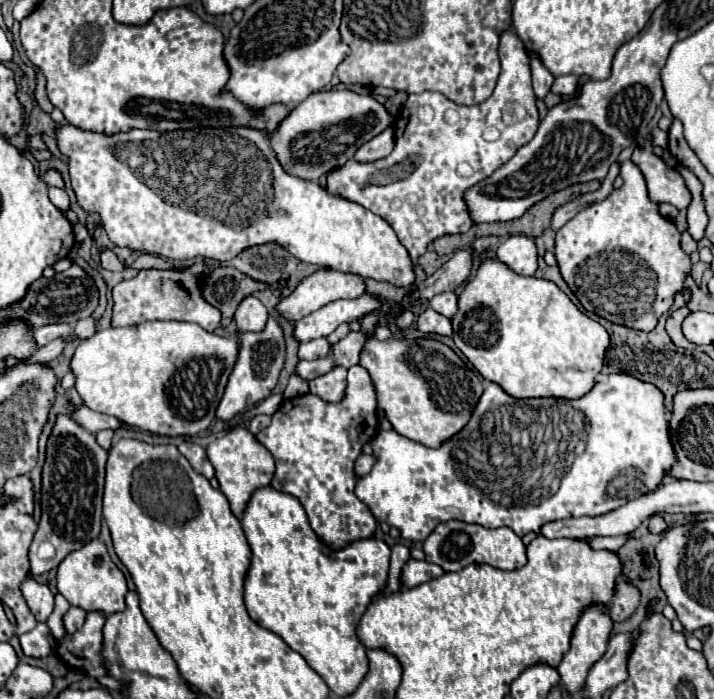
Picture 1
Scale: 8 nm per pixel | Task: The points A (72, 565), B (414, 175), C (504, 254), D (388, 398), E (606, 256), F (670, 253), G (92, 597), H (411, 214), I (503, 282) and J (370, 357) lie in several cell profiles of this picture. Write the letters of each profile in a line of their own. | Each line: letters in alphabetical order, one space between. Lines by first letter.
A G
B H
C
D J
E F
I

